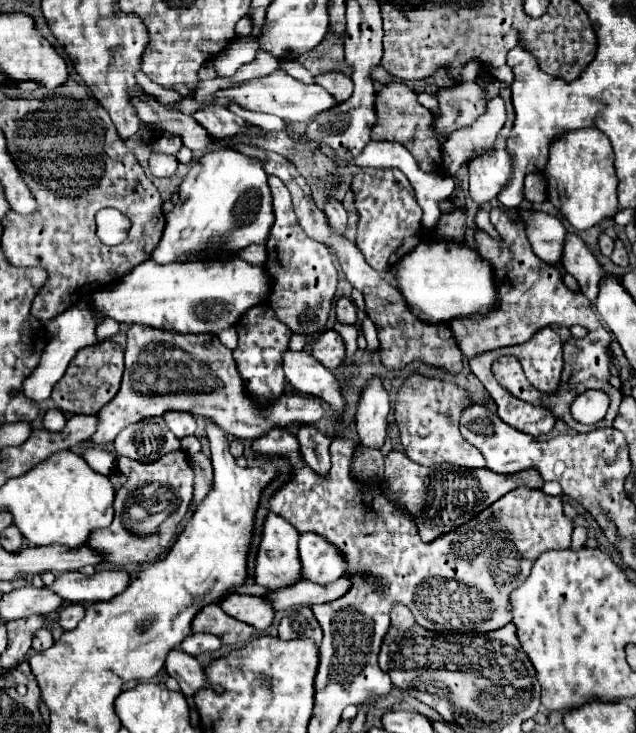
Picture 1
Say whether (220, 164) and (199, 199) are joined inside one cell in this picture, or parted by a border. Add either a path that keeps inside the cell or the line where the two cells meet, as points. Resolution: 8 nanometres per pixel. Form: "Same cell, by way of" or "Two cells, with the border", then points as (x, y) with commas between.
Same cell, by way of (219, 184)

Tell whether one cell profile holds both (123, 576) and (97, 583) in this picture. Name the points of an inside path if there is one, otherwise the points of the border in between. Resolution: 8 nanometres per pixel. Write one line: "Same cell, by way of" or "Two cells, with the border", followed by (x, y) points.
Same cell, by way of (110, 581)

